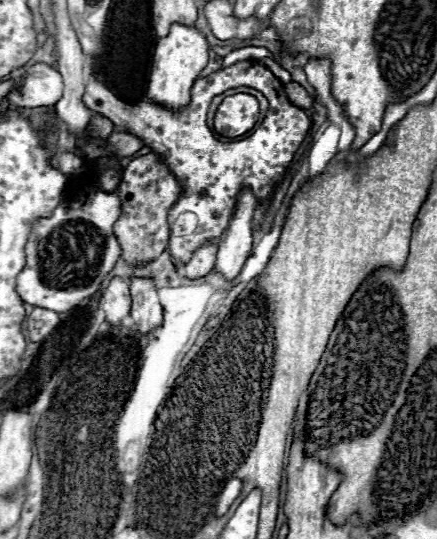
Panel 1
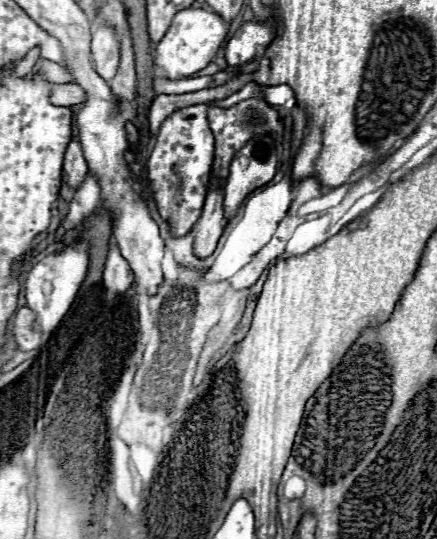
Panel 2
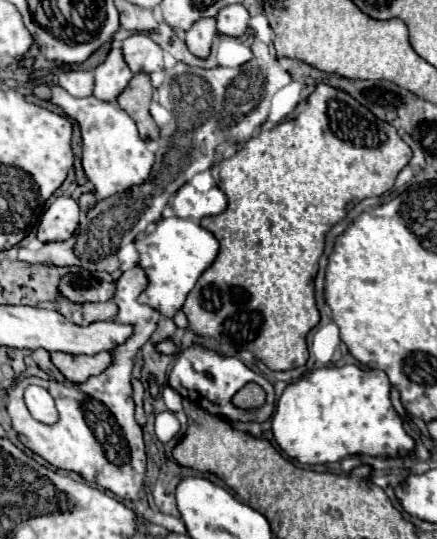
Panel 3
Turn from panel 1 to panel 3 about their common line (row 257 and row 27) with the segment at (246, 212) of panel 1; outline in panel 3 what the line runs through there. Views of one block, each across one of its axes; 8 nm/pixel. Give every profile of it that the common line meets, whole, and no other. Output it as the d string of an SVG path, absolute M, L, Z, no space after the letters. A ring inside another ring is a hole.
M230 4L222 8L216 16L218 34L234 36L234 38L244 36L244 32L248 30L248 20L250 20L250 14L242 4Z

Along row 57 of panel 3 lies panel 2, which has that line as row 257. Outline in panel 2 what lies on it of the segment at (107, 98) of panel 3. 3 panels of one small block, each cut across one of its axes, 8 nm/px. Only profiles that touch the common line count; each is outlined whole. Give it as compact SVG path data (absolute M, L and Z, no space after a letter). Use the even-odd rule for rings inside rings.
M110 240L110 250L104 266L104 287L114 294L126 294L134 282L134 274L128 262L122 258L114 240Z

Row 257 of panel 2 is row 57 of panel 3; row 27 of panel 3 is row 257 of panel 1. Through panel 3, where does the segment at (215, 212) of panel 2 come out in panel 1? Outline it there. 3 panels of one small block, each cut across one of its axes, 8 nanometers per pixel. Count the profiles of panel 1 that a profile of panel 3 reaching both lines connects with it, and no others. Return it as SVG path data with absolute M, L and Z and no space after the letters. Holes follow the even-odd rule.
M204 244L202 248L198 248L198 252L194 252L192 260L184 266L184 276L190 280L202 278L206 274L210 274L214 270L214 260L216 260L216 246L212 244Z

